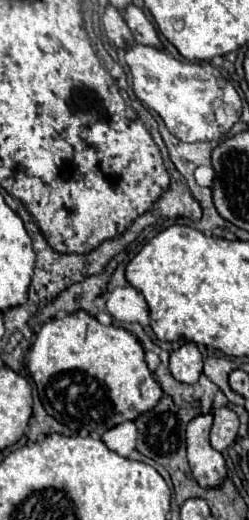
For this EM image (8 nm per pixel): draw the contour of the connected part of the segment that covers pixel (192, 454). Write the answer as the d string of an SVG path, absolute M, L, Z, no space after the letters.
M199 414L187 424L187 458L195 480L203 488L219 486L227 474L225 458L209 444L211 422L211 414Z

